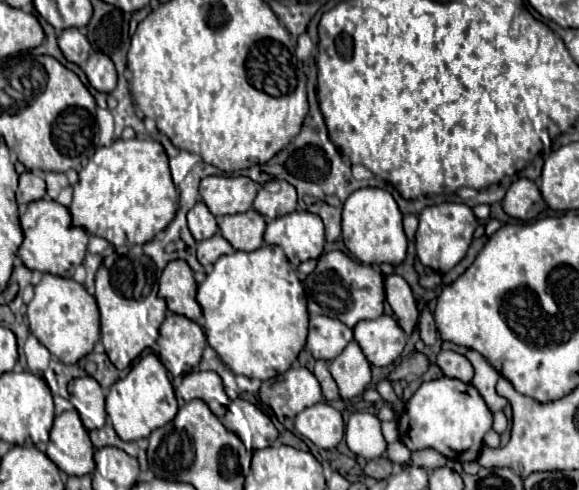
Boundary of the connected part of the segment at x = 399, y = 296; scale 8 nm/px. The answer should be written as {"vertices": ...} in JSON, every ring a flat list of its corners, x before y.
{"vertices":[[400,274,386,276,386,300,392,306,398,324,406,334,410,334,418,322,418,308,412,288]]}

